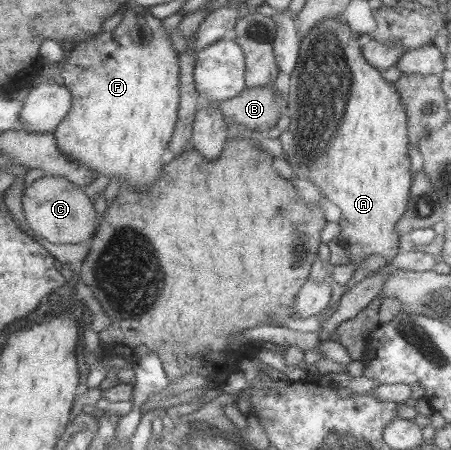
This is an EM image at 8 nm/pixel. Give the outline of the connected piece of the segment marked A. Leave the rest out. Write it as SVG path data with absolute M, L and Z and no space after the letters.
M339 16L325 18L315 26L312 26L307 31L307 34L300 39L299 56L296 65L289 74L288 93L283 97L286 104L284 114L289 118L289 125L285 132L281 132L279 140L281 140L281 150L285 154L287 164L291 166L291 170L295 174L299 174L301 178L305 178L312 185L315 185L328 202L340 208L341 218L338 222L340 232L338 237L334 237L328 242L328 249L330 250L328 264L332 266L349 264L350 262L360 265L365 257L373 256L373 254L375 256L383 256L387 262L390 262L392 257L400 251L397 247L400 236L397 234L397 230L395 230L395 223L401 219L401 215L405 212L412 184L412 173L409 170L410 160L407 148L408 138L406 137L406 116L403 105L400 103L398 92L394 89L392 82L382 79L379 70L365 62L365 59L361 56L357 39L358 36L354 36L350 32L346 22Z

